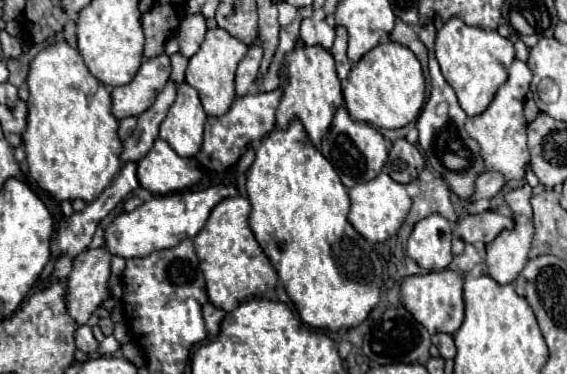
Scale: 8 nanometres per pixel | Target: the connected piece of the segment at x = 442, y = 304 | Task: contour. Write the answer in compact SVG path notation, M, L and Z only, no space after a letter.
M450 269L444 271L432 271L426 275L410 275L400 285L400 297L404 307L412 313L412 317L428 329L432 335L436 333L448 333L452 335L458 331L458 327L464 321L464 299L462 299L462 275L454 273Z

